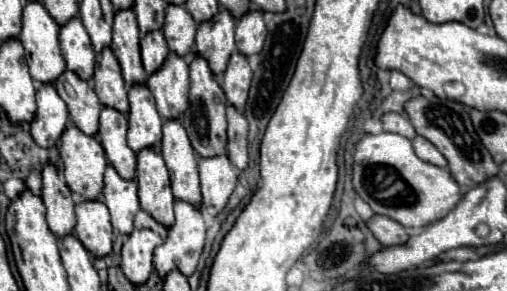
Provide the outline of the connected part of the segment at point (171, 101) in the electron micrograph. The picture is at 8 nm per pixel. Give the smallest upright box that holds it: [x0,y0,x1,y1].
[148,53,188,119]

